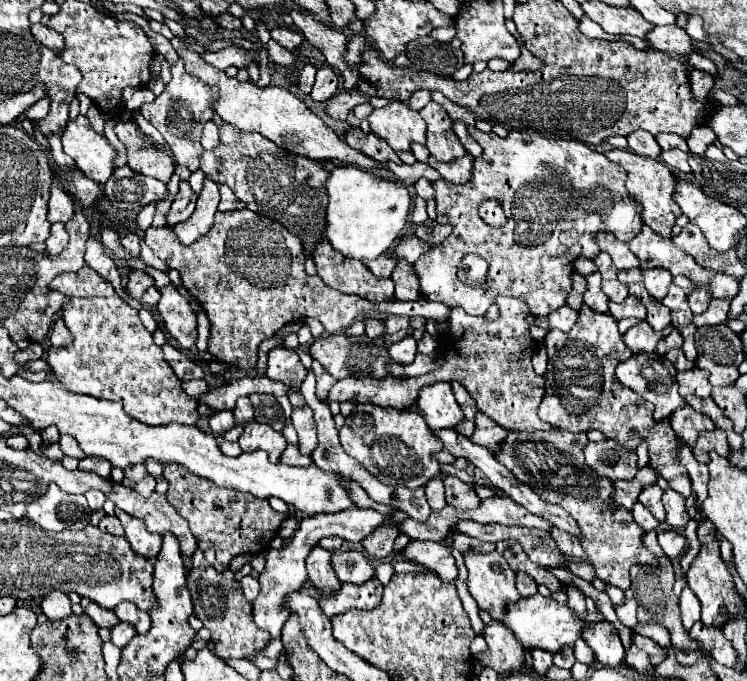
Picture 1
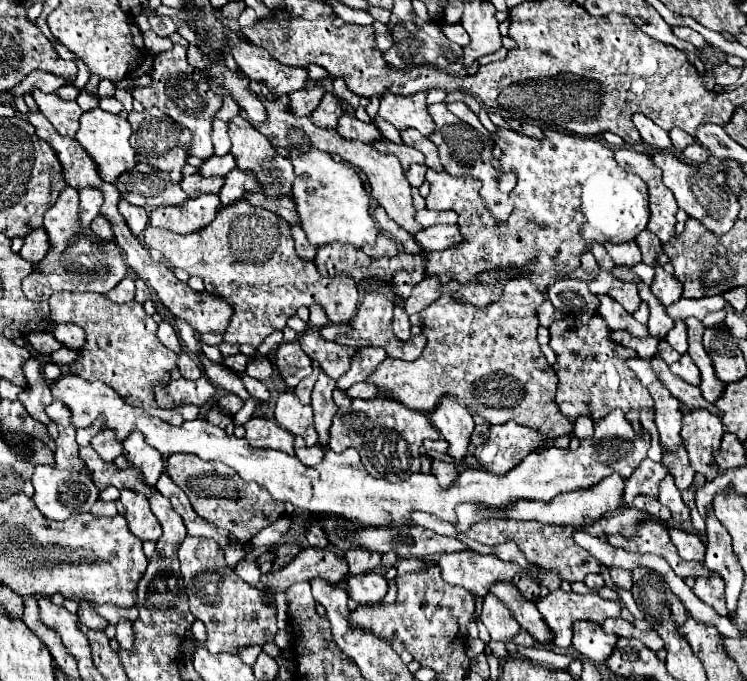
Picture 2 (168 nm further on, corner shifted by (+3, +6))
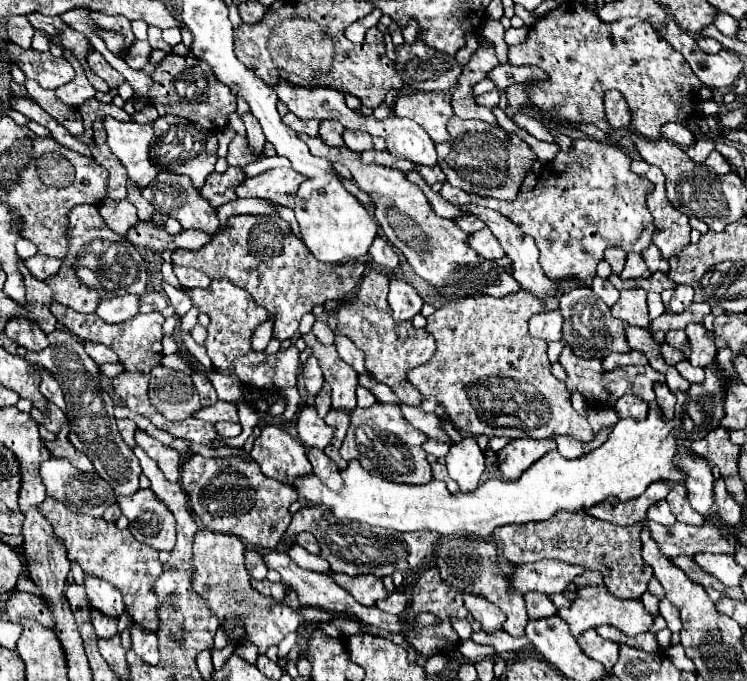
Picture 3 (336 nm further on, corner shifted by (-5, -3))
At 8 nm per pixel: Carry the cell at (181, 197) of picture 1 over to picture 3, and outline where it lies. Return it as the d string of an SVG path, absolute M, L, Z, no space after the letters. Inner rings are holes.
M229 167L221 175L219 173L211 173L207 177L205 185L199 189L199 195L203 199L207 199L207 203L211 207L221 207L221 205L237 199L235 197L235 187L239 183L243 183L243 181L245 181L245 175L241 173L241 169L239 167Z

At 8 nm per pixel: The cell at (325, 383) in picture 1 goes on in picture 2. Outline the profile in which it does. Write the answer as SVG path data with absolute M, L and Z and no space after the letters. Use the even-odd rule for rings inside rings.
M321 372L313 388L313 404L311 404L315 410L315 428L321 446L329 444L329 428L337 412L337 404L333 402L333 390L335 390L335 380L331 380L329 376L325 376L325 372Z

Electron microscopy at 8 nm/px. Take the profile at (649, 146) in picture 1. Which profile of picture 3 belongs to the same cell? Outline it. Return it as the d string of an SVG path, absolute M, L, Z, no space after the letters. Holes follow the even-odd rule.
M671 123L661 127L661 137L675 143L675 145L681 145L681 147L689 147L695 141L695 137L689 129L683 129L681 125L671 125Z

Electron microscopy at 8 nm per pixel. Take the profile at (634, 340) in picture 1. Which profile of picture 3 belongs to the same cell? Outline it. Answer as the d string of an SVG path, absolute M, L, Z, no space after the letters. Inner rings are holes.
M635 349L627 351L627 353L611 353L609 357L603 359L603 367L607 367L607 369L613 369L615 365L647 365L647 363L649 363L649 359Z

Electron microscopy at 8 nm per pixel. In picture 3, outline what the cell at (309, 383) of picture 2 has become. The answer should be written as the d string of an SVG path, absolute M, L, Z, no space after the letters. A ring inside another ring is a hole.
M327 383L323 385L323 389L317 393L317 397L315 397L315 409L317 409L317 413L321 415L321 417L325 417L327 415L327 411L329 411L329 407L331 407L331 389Z

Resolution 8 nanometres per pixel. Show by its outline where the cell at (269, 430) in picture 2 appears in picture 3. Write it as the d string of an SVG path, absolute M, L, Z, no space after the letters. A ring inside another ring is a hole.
M275 425L261 427L261 435L255 439L251 457L267 477L283 483L291 483L299 473L311 471L303 443Z

